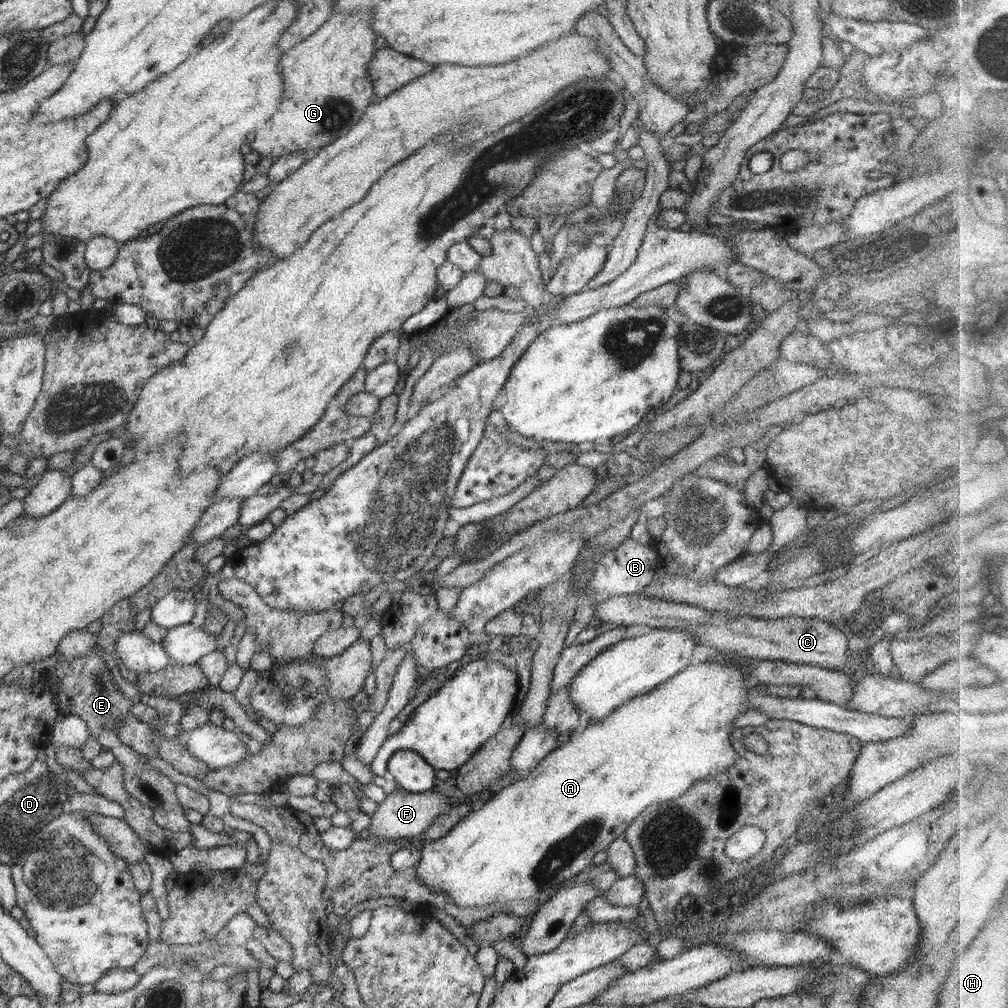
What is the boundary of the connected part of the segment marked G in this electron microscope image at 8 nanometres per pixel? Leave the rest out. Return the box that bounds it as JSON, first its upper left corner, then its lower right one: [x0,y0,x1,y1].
[250,10,376,161]

